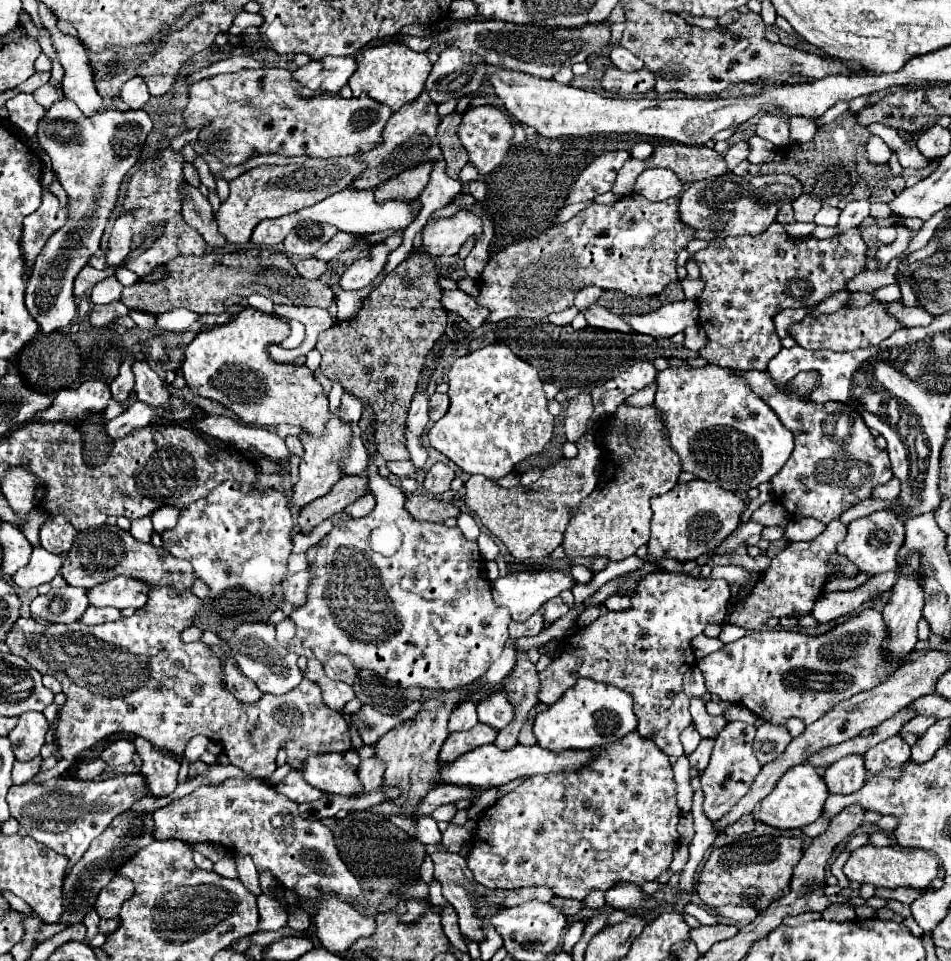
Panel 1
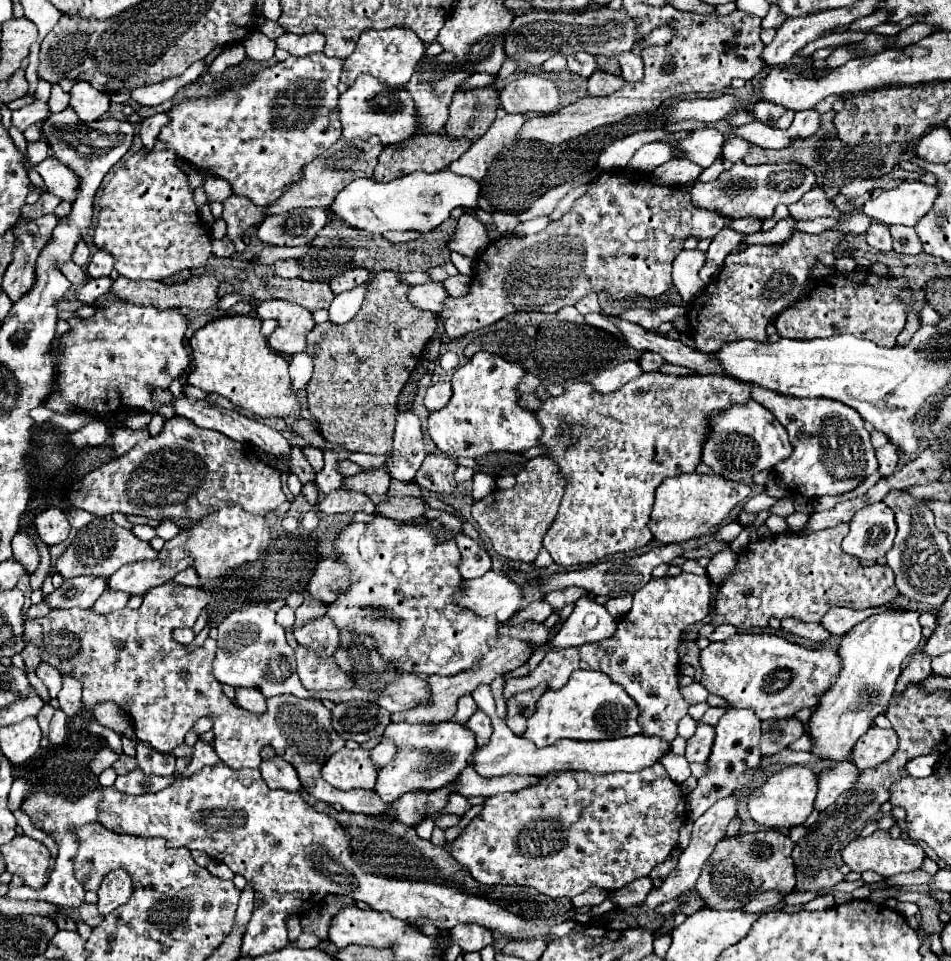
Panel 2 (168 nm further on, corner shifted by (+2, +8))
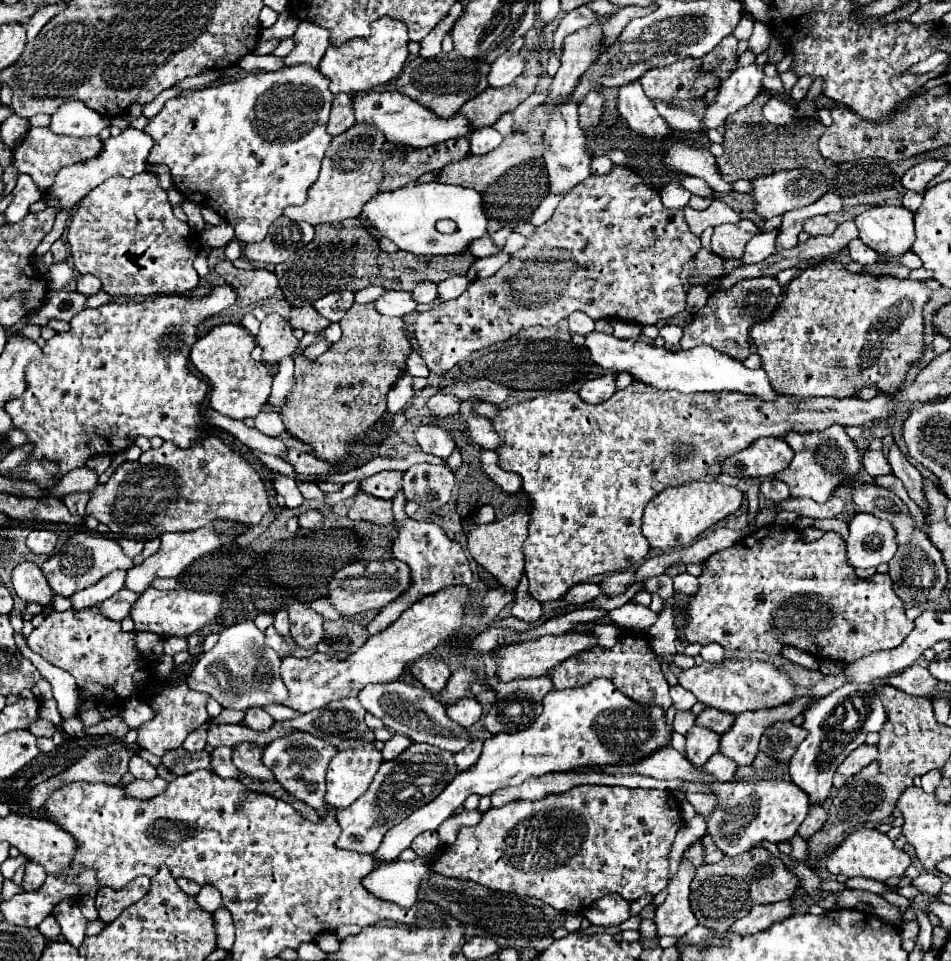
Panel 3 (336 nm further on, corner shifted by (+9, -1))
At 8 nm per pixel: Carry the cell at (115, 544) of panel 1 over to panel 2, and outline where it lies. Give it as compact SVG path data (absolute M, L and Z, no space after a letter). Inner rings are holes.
M95 518L93 522L89 522L87 526L83 526L77 532L71 546L57 560L57 572L63 578L75 578L75 576L83 576L83 574L107 578L109 574L117 572L125 564L139 562L139 560L157 560L157 558L159 558L159 552L153 550L149 542L139 540L131 530L117 526L109 518Z

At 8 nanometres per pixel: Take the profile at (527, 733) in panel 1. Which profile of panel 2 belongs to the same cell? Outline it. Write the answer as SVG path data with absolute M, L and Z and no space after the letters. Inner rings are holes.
M537 686L529 692L519 692L507 700L507 726L513 730L513 734L521 736L525 732L527 716L533 714L535 704L545 690L545 686Z

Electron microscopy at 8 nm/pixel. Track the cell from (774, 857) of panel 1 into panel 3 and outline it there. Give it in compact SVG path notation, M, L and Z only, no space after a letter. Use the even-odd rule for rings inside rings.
M764 847L750 849L742 857L722 857L714 865L700 865L696 869L690 893L690 905L698 925L718 933L726 933L734 921L744 917L754 905L768 905L786 901L794 895L798 877L786 869L782 859Z

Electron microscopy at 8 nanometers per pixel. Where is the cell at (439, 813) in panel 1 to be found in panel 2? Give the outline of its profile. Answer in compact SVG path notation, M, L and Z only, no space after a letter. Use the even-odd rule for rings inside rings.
M451 794L447 796L447 804L443 806L441 814L457 814L457 816L463 816L471 806L467 804L467 800L461 796L461 794Z

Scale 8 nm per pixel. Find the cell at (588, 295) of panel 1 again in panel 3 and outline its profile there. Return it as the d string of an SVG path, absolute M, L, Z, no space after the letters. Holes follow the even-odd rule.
M578 311L568 317L568 325L570 325L572 335L584 335L586 337L588 333L594 331L594 321L590 317L586 317L584 313L578 313Z

